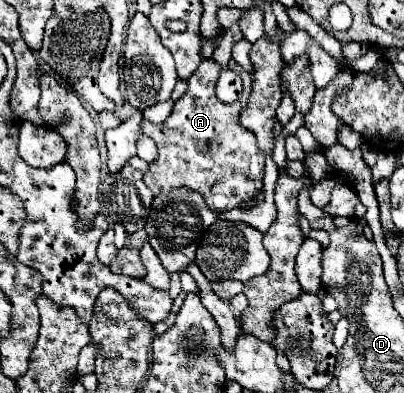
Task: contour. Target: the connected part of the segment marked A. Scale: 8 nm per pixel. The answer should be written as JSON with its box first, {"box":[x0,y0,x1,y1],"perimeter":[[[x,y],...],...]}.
{"box":[141,57,263,211],"perimeter":[[[201,57],[197,71],[189,77],[187,93],[175,101],[167,121],[155,125],[143,119],[141,131],[155,141],[159,151],[157,159],[149,163],[149,169],[143,173],[147,187],[155,195],[187,185],[205,197],[211,211],[225,211],[239,207],[241,201],[251,199],[263,187],[263,151],[257,145],[255,133],[245,129],[239,121],[239,115],[251,95],[251,75],[235,61],[231,61],[229,67],[235,69],[245,83],[241,99],[233,103],[221,103],[217,99],[215,83],[221,67],[215,59]]]}

